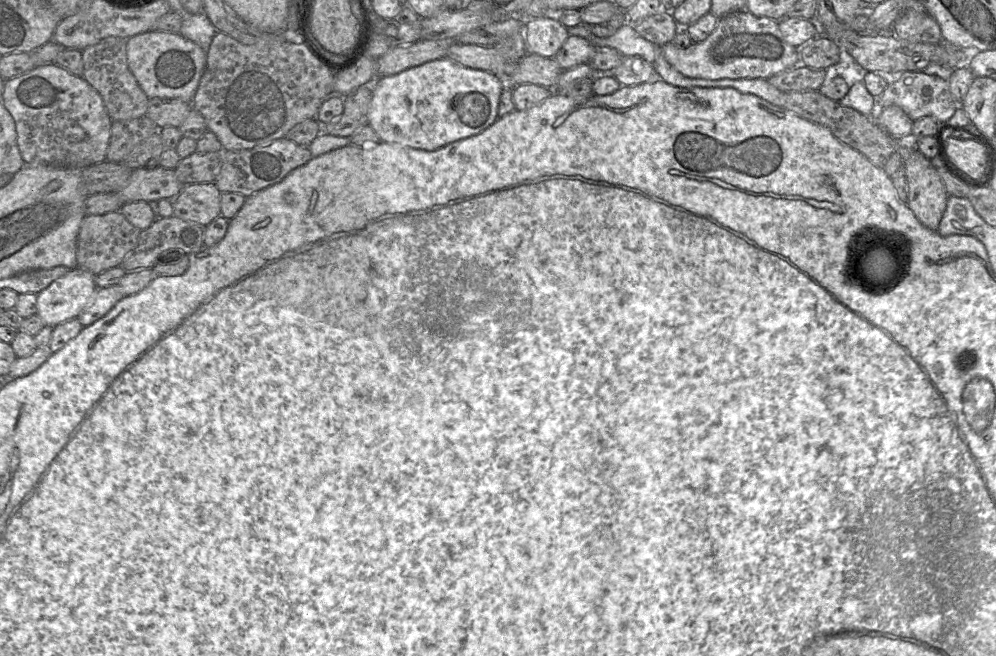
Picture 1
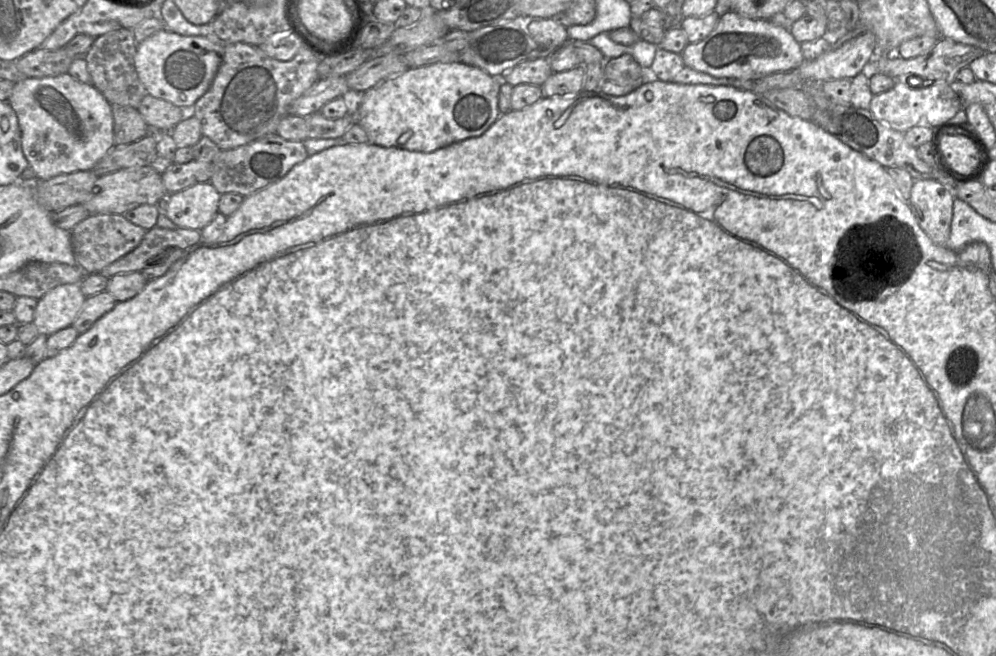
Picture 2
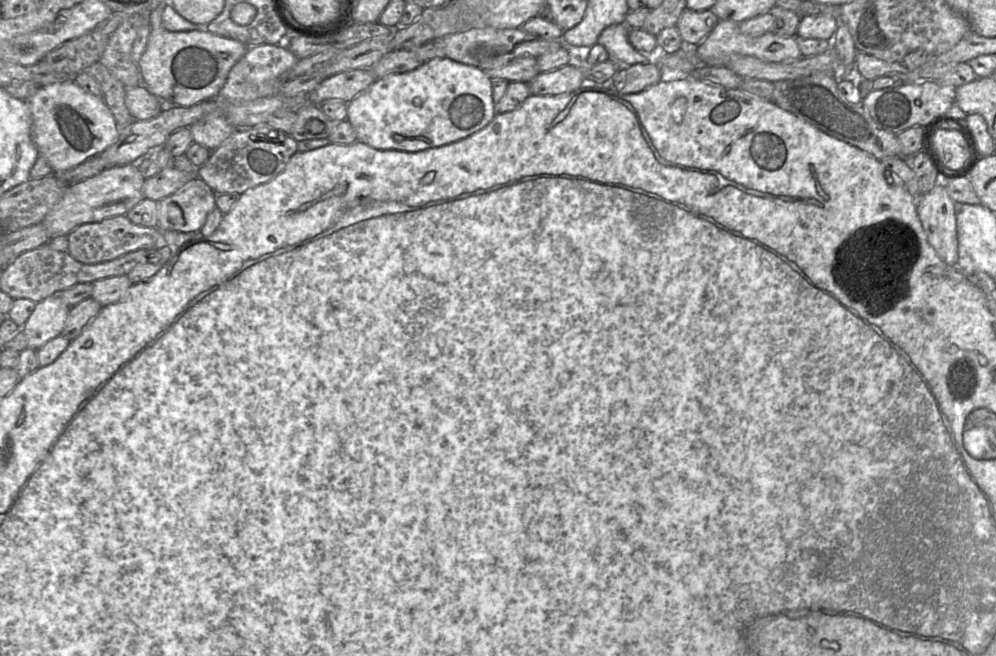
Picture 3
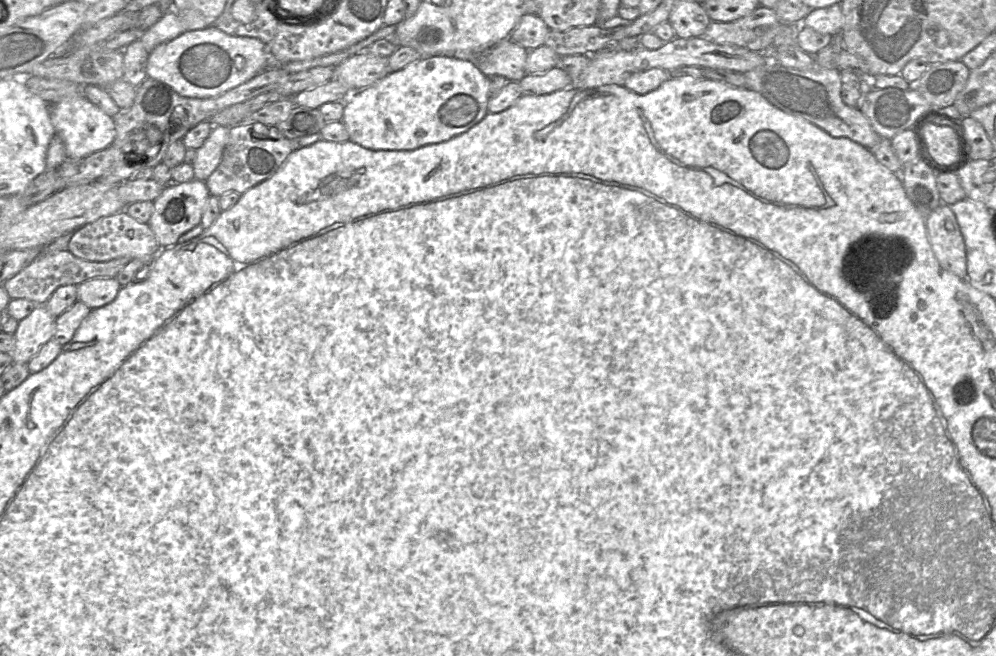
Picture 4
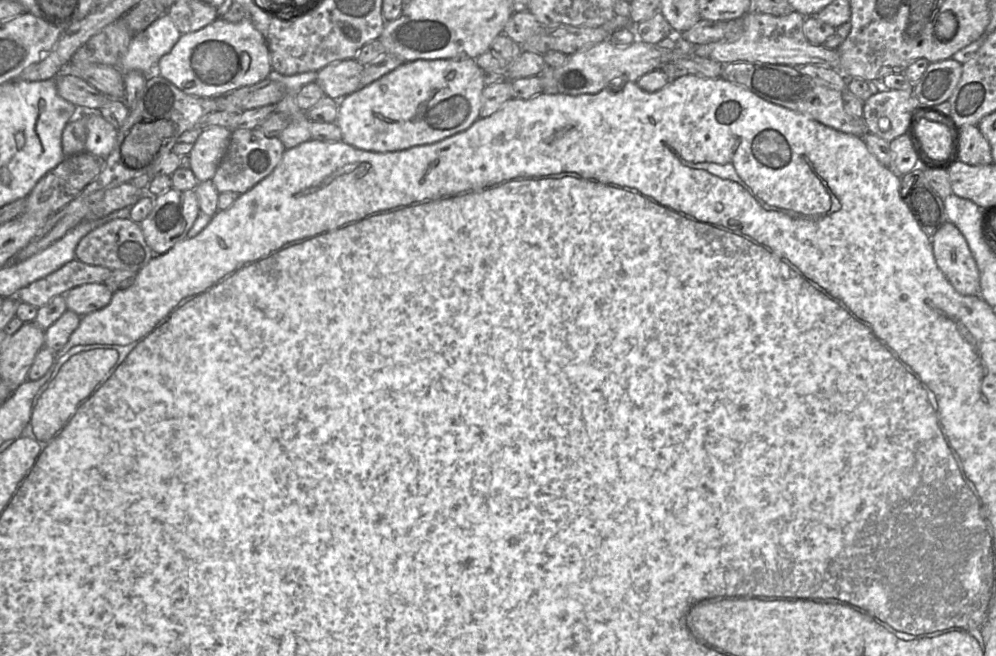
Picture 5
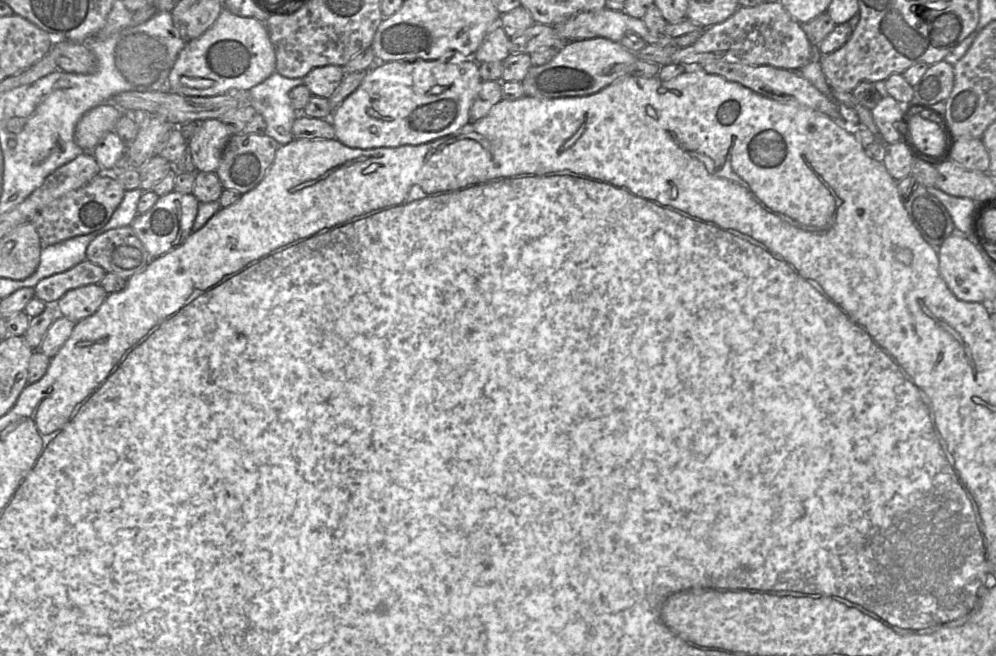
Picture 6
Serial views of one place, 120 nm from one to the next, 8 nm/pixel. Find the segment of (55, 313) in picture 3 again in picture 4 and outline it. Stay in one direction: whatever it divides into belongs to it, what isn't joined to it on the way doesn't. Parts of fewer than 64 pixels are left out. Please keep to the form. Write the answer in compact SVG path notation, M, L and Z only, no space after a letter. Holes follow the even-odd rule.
M36 305L35 309L27 317L19 321L14 333L15 345L10 352L14 363L28 363L44 344L53 339L56 318L45 305Z

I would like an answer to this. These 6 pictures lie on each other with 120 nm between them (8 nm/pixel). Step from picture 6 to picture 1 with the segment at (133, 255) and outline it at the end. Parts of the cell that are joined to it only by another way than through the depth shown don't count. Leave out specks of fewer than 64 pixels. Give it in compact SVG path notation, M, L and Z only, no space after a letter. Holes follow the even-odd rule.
M119 210L100 215L86 215L77 237L78 267L84 268L96 276L108 269L120 266L136 247L139 234L140 230L133 226Z

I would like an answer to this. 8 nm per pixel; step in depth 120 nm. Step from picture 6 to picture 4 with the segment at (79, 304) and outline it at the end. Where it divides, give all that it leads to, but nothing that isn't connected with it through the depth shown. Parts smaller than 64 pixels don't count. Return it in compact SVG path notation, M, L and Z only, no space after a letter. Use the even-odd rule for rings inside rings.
M115 277L89 279L77 285L77 298L90 309L96 309L111 303L121 287Z

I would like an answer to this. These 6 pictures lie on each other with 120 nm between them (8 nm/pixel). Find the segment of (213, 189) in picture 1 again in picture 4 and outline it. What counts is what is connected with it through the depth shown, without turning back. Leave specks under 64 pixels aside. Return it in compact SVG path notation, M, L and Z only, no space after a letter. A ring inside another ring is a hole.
M197 179L184 183L171 183L164 187L162 193L153 201L154 211L147 223L162 249L177 244L183 234L201 223L210 196L205 181Z

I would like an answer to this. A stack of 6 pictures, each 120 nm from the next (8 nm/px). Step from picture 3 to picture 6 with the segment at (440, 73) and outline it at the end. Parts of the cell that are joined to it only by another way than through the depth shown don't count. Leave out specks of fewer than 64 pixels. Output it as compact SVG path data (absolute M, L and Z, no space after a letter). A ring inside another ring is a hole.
M459 58L453 63L439 60L376 62L359 87L334 110L330 122L335 138L350 148L425 144L455 134L470 123L470 109L481 84L479 64L473 58Z

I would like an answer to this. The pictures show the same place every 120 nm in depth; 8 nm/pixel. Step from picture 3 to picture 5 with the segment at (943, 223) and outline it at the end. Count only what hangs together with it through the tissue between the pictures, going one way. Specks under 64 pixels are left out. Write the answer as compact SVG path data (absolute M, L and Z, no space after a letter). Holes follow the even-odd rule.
M947 221L931 238L936 264L962 295L980 295L980 274L969 246L959 231Z

